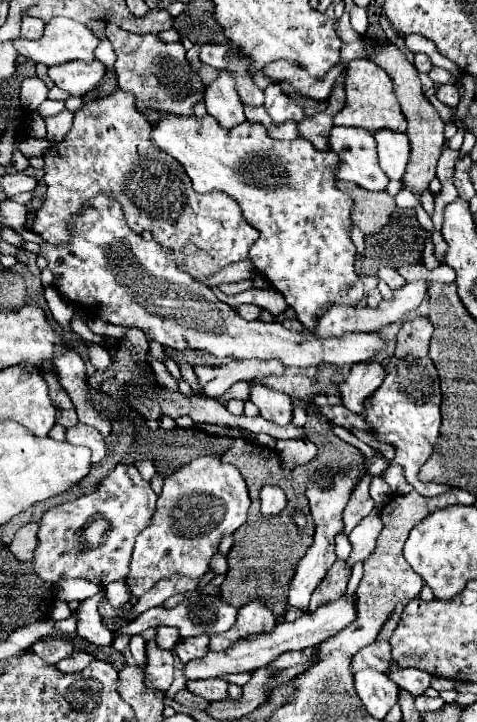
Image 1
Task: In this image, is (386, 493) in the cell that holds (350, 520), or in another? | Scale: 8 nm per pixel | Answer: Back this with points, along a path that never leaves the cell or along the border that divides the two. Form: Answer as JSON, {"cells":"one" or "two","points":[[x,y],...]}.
{"cells":"two","points":[[373,477],[370,486],[370,496],[374,501],[375,509]]}

